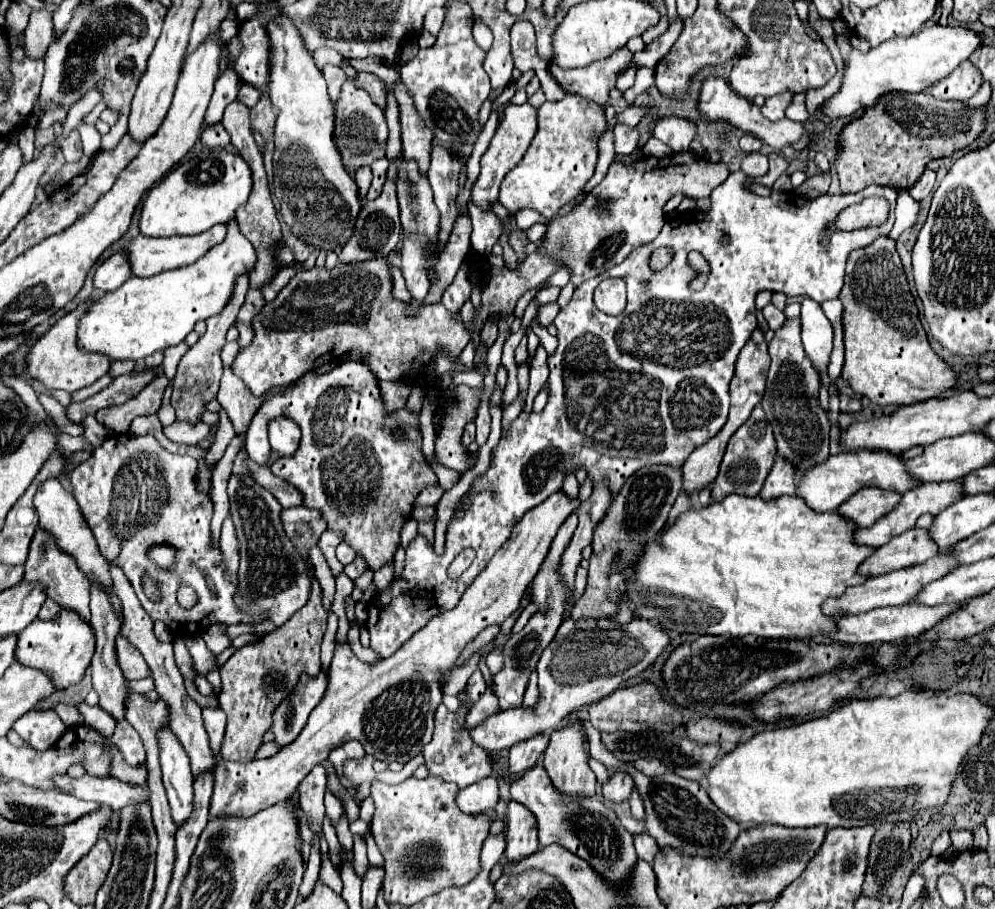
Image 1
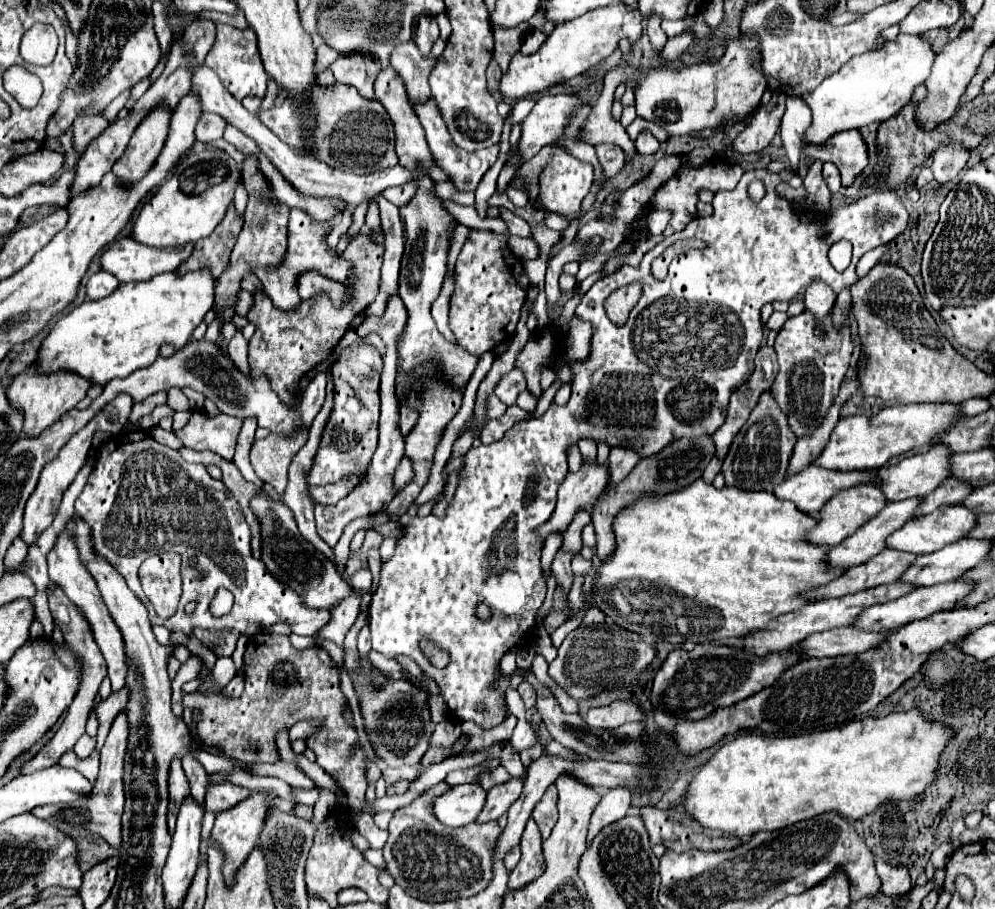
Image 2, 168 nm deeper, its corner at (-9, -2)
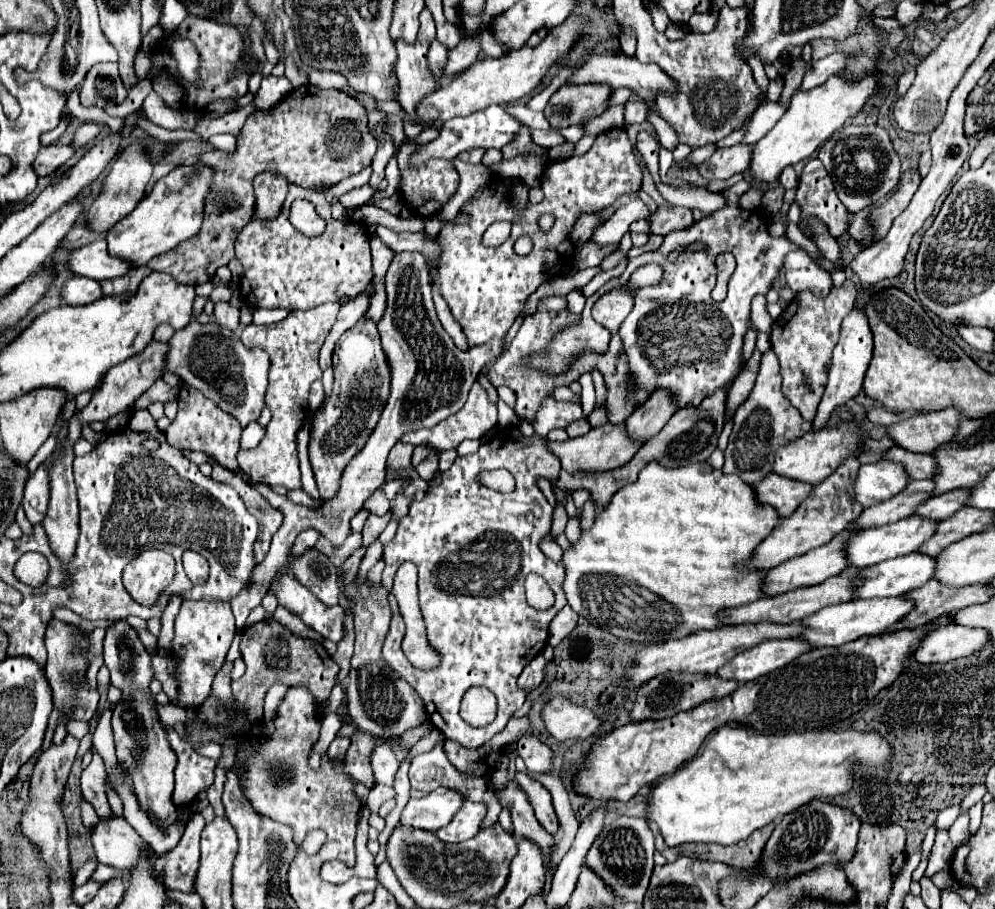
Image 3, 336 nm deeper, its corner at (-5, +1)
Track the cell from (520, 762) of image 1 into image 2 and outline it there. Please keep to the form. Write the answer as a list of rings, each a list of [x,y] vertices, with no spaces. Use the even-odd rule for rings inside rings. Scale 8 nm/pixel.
[[[511,778],[509,782],[505,782],[505,786],[491,788],[487,792],[485,806],[479,812],[475,822],[479,822],[479,824],[491,822],[491,820],[497,820],[501,814],[505,814],[509,810],[509,806],[519,798],[523,784],[525,784],[525,778]]]

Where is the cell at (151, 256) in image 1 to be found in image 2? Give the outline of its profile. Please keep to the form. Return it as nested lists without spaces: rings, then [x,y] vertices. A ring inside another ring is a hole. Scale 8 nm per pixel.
[[[119,238],[105,250],[105,254],[99,260],[99,266],[101,270],[113,274],[121,284],[145,282],[157,274],[175,270],[191,254],[191,250],[193,250],[193,244],[173,246],[173,248],[153,248],[153,246],[141,246],[139,242],[131,242],[131,238]]]

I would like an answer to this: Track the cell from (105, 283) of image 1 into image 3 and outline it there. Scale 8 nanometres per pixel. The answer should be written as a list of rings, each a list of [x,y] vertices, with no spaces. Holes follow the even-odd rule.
[[[73,277],[63,285],[63,299],[67,305],[85,305],[101,299],[101,285],[95,279]]]

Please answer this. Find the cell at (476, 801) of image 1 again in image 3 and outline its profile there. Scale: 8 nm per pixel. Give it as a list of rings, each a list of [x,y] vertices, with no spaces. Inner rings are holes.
[[[439,787],[421,799],[409,799],[403,809],[401,823],[407,827],[419,827],[437,831],[451,823],[453,815],[463,807],[465,797],[449,787]]]

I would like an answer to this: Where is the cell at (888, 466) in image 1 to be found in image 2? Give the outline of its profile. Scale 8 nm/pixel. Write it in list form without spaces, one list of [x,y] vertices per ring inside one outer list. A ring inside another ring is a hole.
[[[809,466],[799,474],[787,476],[779,486],[775,486],[773,494],[779,500],[791,500],[801,512],[815,516],[817,510],[821,510],[821,506],[839,490],[859,486],[863,482],[873,484],[873,474],[875,470],[865,474],[857,474],[857,472],[841,474],[841,472]]]

